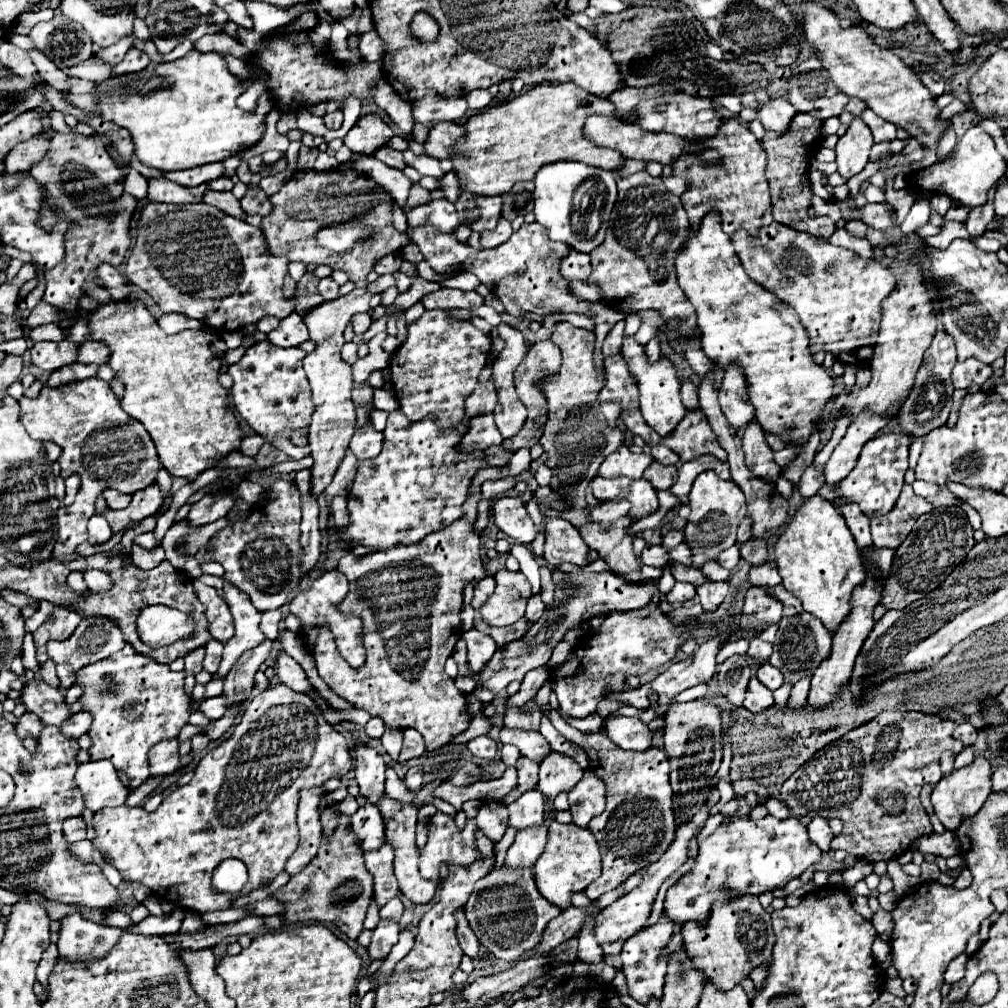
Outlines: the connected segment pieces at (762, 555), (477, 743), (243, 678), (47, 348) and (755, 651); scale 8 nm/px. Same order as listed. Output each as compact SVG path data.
M747 540L745 544L739 546L741 556L749 562L749 564L763 564L767 558L767 542L763 540Z
M479 736L479 738L471 740L467 744L467 748L469 748L469 752L473 756L485 758L485 760L493 760L495 754L497 754L497 742L493 738L489 738L489 736Z
M265 638L253 650L247 650L245 654L241 654L241 658L235 662L235 666L225 678L225 688L223 688L223 694L227 696L229 706L249 698L251 688L253 688L253 676L259 670L259 664L265 662L265 658L269 656L271 646L273 642Z
M35 342L33 364L41 370L57 370L69 362L75 362L77 344L73 342Z
M755 638L751 644L749 644L749 656L755 656L755 658L767 658L771 656L771 644L769 642L763 642L761 638Z

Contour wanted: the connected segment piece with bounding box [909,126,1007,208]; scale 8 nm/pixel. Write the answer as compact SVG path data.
M973 126L965 132L963 138L957 140L955 150L945 160L915 172L909 178L909 188L919 188L915 190L915 194L947 194L949 198L953 198L963 206L977 208L987 202L989 190L1005 174L1005 170L1007 170L1007 162L995 150L993 138L981 126Z

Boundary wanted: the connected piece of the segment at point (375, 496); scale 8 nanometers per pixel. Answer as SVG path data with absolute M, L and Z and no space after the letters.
M489 378L487 382L479 382L467 398L467 416L457 430L437 434L437 426L433 426L433 422L411 422L401 414L401 410L393 410L383 430L385 440L381 454L377 458L357 462L357 476L347 502L349 524L345 528L331 528L329 532L343 542L345 550L353 550L357 546L385 550L397 544L417 544L427 534L451 526L457 518L461 518L461 504L465 502L467 486L473 474L487 466L481 460L481 452L459 458L455 446L467 430L467 420L473 418L473 414L493 412L495 406L497 388L493 378Z

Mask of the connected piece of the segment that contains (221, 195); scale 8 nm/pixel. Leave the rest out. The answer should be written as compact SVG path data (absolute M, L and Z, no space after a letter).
M207 190L205 192L205 204L211 204L219 210L225 210L225 214L233 214L235 218L243 220L243 210L239 200L231 194L231 192L215 192L215 190Z

